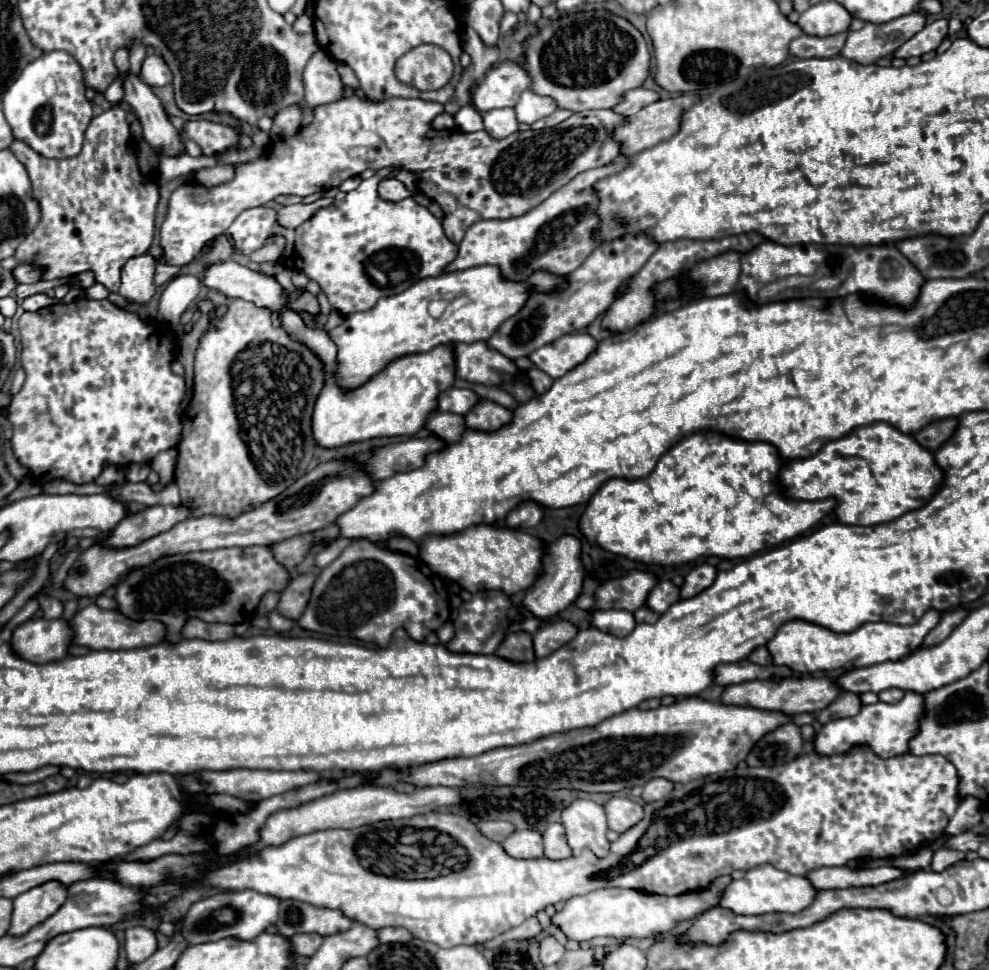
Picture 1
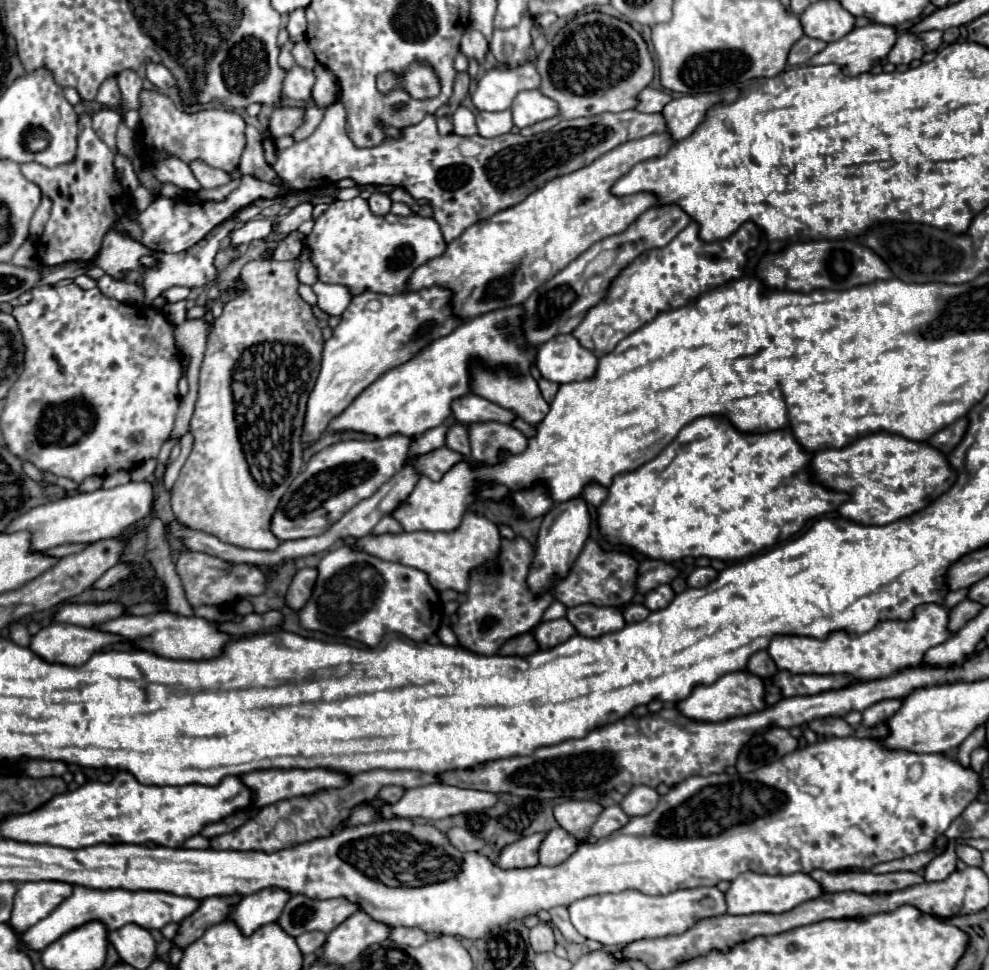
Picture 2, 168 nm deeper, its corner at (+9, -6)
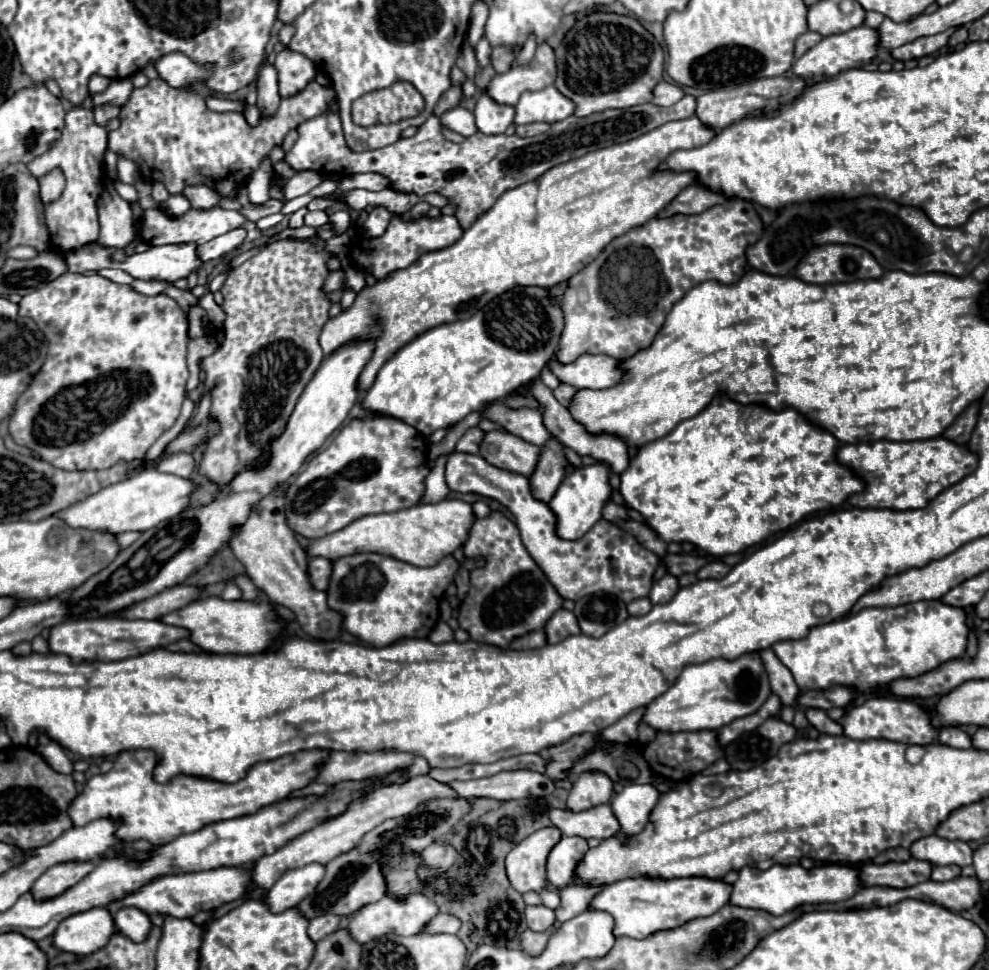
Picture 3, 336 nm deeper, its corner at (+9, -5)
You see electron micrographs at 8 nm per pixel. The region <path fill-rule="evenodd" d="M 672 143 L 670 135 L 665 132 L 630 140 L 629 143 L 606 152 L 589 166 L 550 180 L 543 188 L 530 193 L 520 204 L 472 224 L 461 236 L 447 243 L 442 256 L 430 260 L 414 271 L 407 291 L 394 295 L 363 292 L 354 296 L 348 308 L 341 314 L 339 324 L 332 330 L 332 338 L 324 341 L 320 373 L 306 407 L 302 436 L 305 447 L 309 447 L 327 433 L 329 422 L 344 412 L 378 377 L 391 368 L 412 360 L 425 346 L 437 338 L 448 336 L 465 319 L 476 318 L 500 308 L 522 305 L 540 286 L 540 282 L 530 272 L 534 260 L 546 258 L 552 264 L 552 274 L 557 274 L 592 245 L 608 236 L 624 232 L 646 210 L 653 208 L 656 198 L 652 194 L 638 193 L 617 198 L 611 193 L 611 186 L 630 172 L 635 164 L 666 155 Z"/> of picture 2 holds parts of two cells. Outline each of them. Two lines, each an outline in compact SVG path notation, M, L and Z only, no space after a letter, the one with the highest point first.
M665 132L630 140L606 152L589 166L550 180L520 204L472 224L461 236L447 243L442 256L414 271L407 290L437 285L449 288L454 294L454 315L462 319L522 305L540 286L530 272L534 260L546 258L552 264L552 274L557 274L592 245L624 232L646 210L653 208L656 198L652 194L617 198L611 193L611 186L635 164L666 155L672 143Z
M438 285L422 290L407 290L394 295L363 292L352 298L348 308L341 314L342 318L340 318L339 324L332 330L332 338L324 341L320 373L306 407L302 436L305 447L309 447L324 433L327 433L329 422L344 412L364 389L378 380L378 377L391 368L396 368L396 366L412 360L425 346L430 345L437 338L448 336L465 321L465 319L454 315L453 298L454 294L449 288Z

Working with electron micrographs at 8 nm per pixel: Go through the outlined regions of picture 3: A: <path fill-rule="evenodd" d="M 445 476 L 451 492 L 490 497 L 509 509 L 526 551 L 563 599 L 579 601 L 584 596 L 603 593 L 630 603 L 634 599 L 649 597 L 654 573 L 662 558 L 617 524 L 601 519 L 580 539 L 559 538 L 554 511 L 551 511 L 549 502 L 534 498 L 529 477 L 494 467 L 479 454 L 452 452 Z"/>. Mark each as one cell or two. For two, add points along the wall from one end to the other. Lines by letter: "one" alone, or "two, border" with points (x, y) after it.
A: one

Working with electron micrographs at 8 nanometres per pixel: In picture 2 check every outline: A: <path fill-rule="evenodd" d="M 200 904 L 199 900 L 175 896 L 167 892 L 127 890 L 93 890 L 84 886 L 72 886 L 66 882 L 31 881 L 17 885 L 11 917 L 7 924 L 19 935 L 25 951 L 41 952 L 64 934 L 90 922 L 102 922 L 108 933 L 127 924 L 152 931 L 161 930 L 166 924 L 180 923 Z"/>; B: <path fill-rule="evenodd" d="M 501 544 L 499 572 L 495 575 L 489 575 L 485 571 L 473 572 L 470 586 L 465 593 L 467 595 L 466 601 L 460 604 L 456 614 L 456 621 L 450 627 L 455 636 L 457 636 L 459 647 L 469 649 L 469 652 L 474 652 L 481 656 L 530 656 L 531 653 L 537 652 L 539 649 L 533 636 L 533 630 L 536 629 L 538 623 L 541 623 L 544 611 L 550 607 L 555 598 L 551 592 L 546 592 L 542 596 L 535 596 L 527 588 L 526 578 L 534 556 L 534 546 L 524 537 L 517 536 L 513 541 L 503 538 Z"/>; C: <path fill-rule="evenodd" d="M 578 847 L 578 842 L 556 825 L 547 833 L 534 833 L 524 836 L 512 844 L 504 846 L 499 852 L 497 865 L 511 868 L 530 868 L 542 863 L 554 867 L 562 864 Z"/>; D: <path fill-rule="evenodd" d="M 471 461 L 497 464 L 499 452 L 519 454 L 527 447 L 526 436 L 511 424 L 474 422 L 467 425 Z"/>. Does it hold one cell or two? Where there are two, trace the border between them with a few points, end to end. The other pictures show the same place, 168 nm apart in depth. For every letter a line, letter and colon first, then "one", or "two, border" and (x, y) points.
A: two, border (73, 886), (70, 894), (50, 913), (18, 934)
B: two, border (532, 633), (528, 631), (508, 639), (497, 650), (497, 654)
C: two, border (545, 833), (538, 846), (539, 862)
D: one

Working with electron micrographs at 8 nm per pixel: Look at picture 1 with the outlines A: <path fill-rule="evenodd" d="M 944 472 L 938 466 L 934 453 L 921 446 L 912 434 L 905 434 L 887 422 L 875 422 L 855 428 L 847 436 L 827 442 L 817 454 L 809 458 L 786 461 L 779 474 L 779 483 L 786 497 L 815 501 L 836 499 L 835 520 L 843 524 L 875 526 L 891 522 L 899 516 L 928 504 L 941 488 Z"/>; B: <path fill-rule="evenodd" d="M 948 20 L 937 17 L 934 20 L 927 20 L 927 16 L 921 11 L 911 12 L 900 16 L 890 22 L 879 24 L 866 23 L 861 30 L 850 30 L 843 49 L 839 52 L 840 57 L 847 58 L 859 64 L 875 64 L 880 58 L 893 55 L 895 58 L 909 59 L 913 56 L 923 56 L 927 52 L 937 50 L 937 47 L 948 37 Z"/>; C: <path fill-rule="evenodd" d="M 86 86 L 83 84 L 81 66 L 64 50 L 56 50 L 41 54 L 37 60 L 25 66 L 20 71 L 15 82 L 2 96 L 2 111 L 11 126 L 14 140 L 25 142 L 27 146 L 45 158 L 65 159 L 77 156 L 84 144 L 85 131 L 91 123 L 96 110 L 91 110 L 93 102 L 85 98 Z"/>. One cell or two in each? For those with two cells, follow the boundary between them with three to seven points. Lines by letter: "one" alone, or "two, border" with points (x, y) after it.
A: one
B: two, border (928, 21), (909, 37), (893, 55)
C: one

